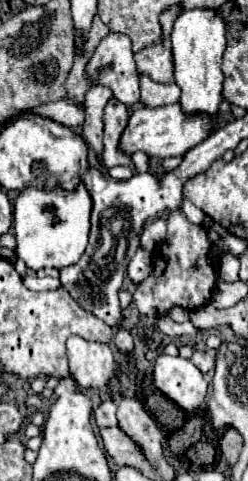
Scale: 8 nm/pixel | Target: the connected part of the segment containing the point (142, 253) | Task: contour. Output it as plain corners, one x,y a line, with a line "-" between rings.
140,247
132,257
132,261
128,263
128,277
132,279
132,283
142,283
150,275
152,263
154,263
152,253

